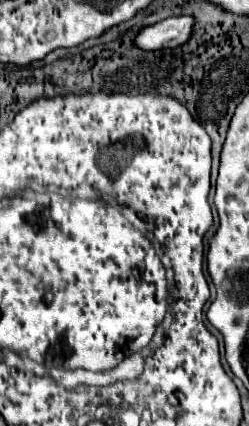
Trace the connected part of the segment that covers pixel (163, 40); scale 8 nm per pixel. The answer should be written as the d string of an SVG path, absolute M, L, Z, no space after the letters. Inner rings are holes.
M172 17L142 29L136 37L136 45L140 49L172 49L184 45L194 27L194 17Z

